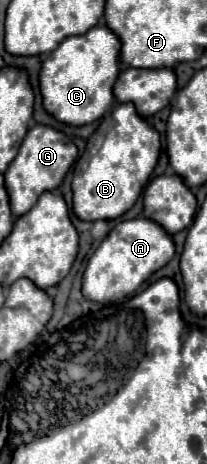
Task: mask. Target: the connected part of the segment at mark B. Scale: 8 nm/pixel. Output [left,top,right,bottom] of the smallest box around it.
[72,102,161,220]

